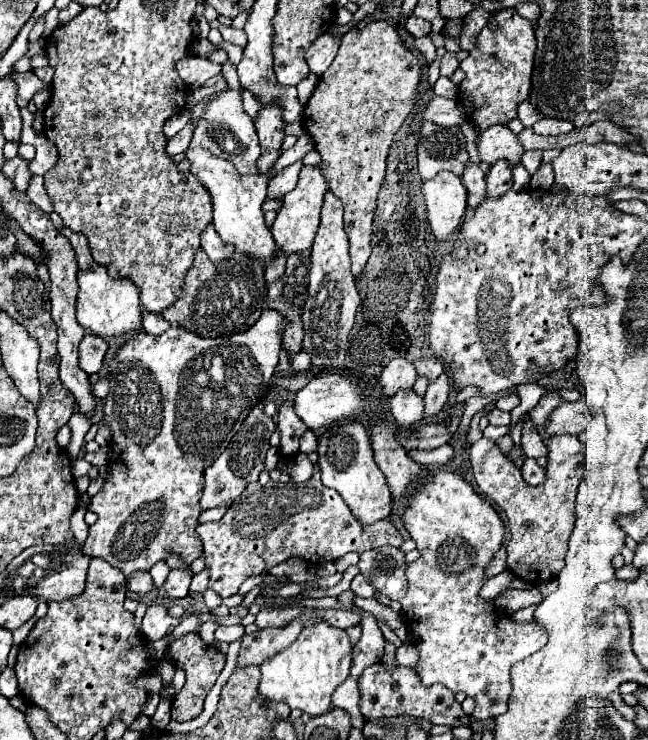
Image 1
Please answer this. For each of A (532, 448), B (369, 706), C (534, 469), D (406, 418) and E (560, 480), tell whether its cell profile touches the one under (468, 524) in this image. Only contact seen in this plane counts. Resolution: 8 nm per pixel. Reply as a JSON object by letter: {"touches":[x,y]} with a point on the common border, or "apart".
{"A":"apart","B":{"touches":[434,684]},"C":"apart","D":"apart","E":{"touches":[477,489]}}

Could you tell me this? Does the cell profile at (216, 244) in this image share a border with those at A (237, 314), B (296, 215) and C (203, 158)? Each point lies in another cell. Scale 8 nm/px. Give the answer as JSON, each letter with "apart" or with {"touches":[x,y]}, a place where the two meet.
{"A":{"touches":[214,260]},"B":"apart","C":{"touches":[221,237]}}

